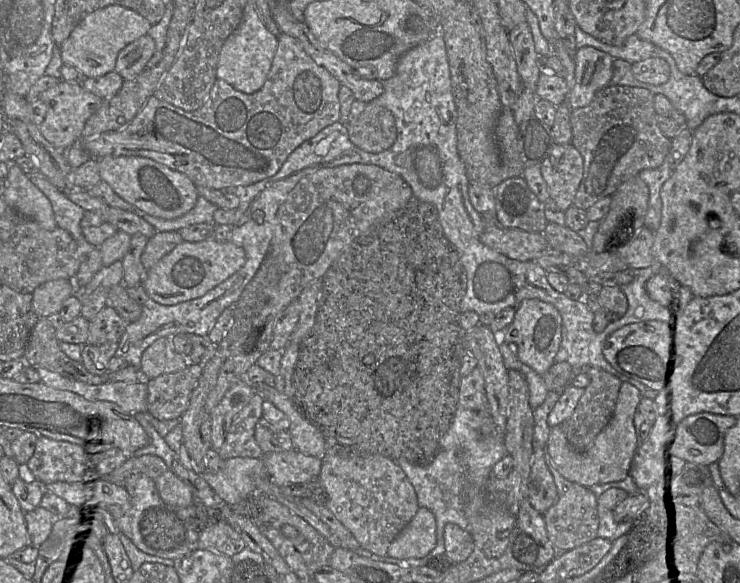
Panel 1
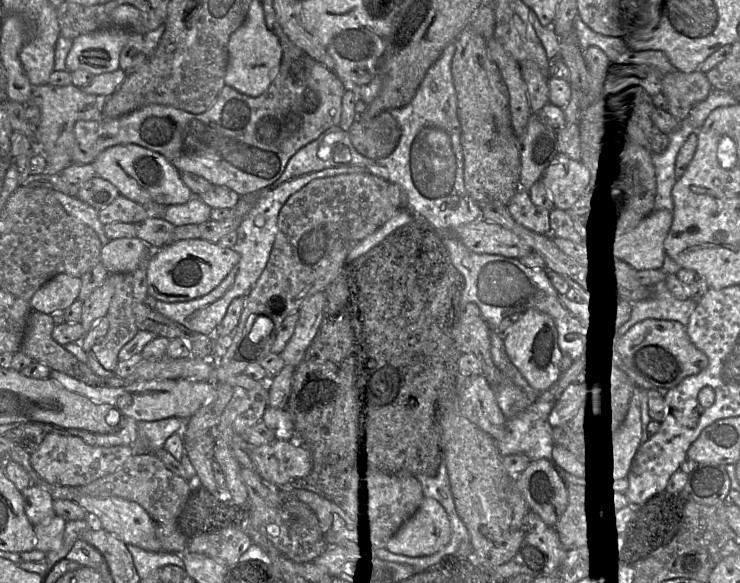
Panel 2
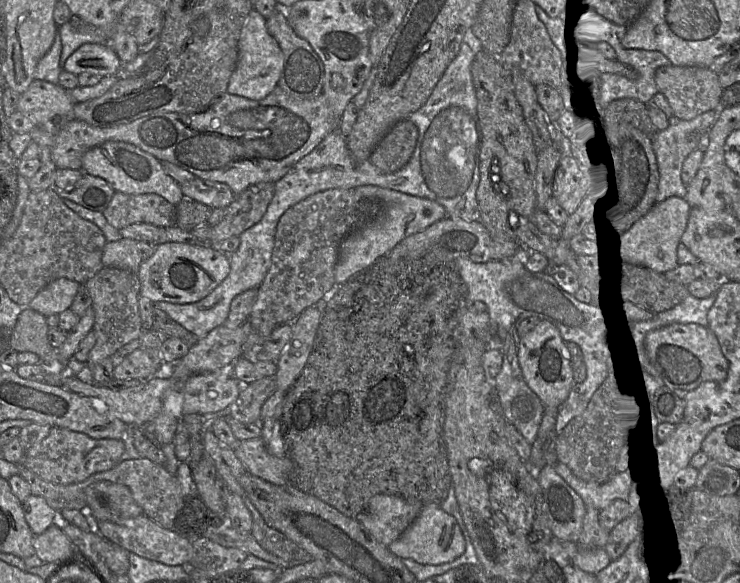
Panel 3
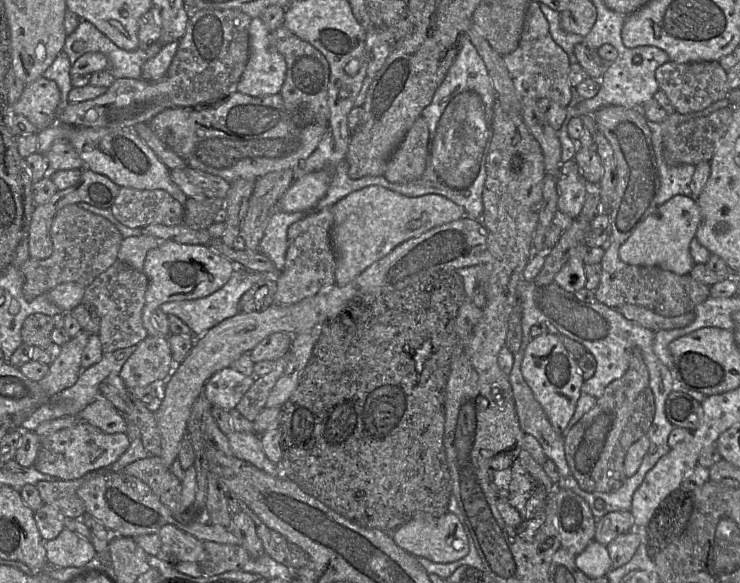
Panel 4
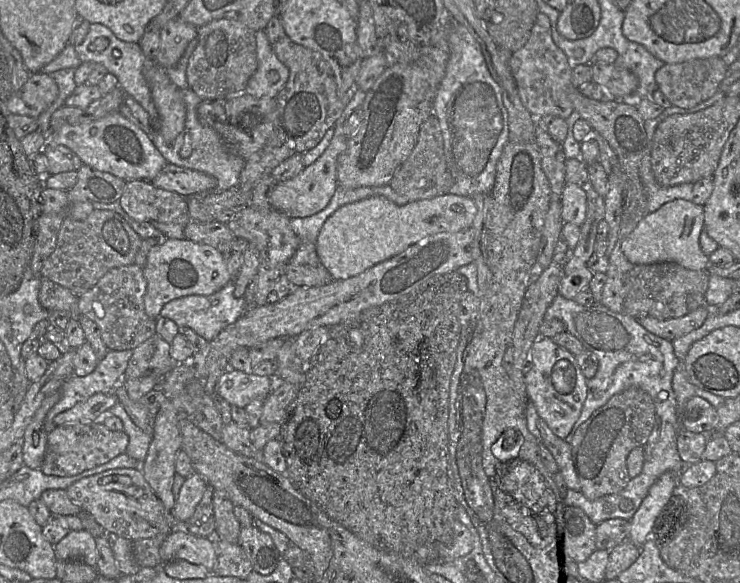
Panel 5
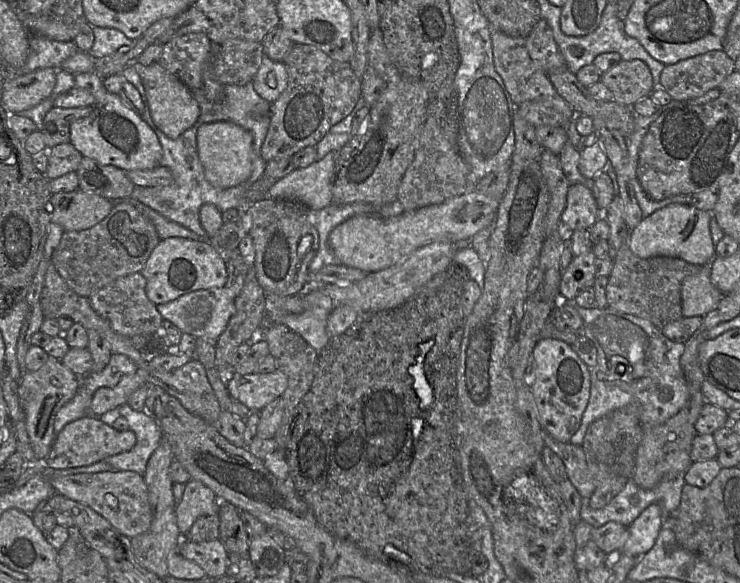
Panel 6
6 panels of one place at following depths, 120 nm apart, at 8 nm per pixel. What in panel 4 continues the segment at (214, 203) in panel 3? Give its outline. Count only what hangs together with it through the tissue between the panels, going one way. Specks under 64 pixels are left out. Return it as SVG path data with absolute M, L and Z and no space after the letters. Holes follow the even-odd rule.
M190 167L170 170L170 177L187 197L225 199L230 189L223 178Z

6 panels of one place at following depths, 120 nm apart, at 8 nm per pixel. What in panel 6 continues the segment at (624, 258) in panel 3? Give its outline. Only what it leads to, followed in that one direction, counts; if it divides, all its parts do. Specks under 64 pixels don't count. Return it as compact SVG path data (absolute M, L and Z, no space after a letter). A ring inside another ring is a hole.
M670 204L642 219L630 235L630 250L640 258L673 257L704 266L715 258L716 246L710 231L712 213L693 205Z

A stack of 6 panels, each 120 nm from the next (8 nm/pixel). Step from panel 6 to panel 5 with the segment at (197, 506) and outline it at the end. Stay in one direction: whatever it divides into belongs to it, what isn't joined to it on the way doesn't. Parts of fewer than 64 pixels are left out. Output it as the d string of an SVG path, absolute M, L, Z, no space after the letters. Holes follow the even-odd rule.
M196 472L185 478L172 510L172 515L179 524L185 524L193 516L207 486L204 478Z

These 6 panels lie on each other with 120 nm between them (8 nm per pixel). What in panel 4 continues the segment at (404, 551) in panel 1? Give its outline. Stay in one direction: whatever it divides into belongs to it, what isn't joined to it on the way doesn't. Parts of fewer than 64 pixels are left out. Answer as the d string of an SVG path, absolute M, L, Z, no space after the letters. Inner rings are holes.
M452 513L439 518L430 515L416 515L412 520L391 533L396 545L415 557L423 557L436 563L450 563L462 559L469 552L464 525Z

